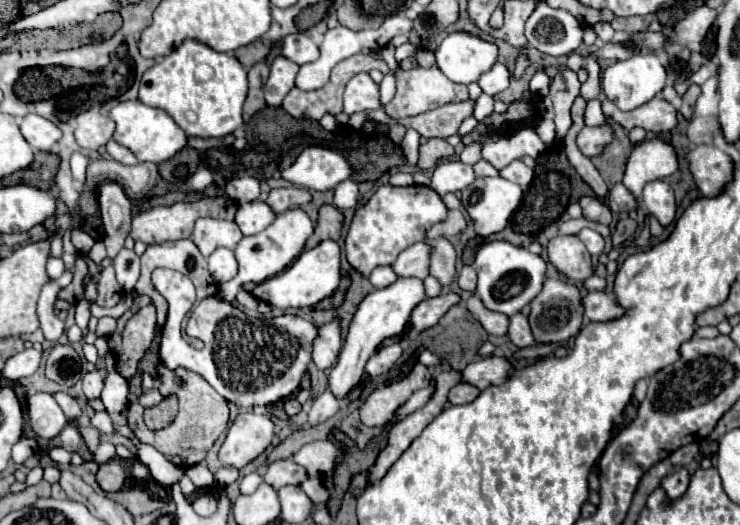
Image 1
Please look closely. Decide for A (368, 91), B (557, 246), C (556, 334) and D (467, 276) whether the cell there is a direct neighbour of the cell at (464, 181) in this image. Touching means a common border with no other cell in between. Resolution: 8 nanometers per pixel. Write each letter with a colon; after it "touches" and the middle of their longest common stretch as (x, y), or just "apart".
A: apart
B: apart
C: apart
D: apart

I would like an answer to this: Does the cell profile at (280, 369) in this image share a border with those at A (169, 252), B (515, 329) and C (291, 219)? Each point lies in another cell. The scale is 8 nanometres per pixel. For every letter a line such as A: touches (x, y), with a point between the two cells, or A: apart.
A: touches (176, 270)
B: apart
C: touches (225, 301)

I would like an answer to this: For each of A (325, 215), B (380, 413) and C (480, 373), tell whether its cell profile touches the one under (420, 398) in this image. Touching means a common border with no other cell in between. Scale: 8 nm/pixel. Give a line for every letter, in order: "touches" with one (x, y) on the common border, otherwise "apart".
A: apart
B: touches (408, 398)
C: apart

